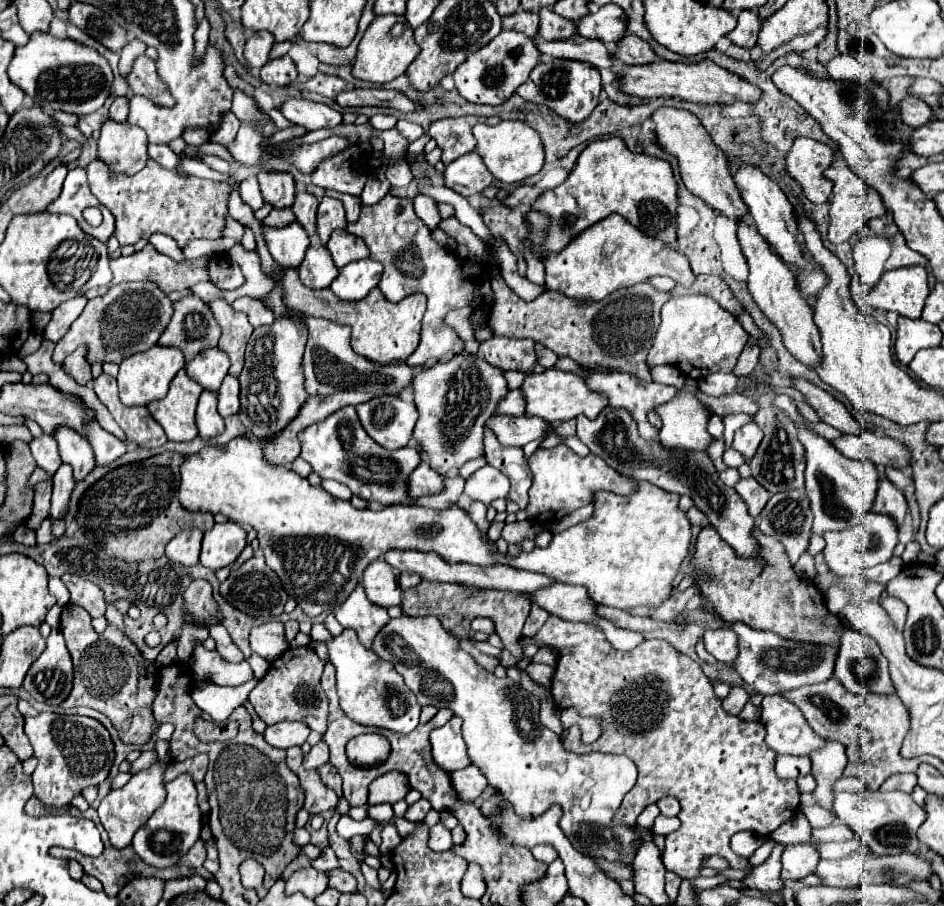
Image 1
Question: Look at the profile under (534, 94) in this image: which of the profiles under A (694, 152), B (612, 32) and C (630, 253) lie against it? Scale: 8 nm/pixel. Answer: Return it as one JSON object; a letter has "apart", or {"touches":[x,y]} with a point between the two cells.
{"A":"apart","B":"apart","C":"apart"}

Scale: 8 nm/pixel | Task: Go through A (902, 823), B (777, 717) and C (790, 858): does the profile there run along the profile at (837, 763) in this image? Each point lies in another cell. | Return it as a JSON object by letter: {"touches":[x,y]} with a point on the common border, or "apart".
{"A":{"touches":[832,802]},"B":{"touches":[818,749]},"C":"apart"}

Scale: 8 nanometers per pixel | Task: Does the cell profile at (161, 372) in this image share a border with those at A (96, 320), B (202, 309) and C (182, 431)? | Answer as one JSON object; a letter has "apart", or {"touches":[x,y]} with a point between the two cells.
{"A":{"touches":[138,352]},"B":{"touches":[177,348]},"C":{"touches":[168,388]}}

